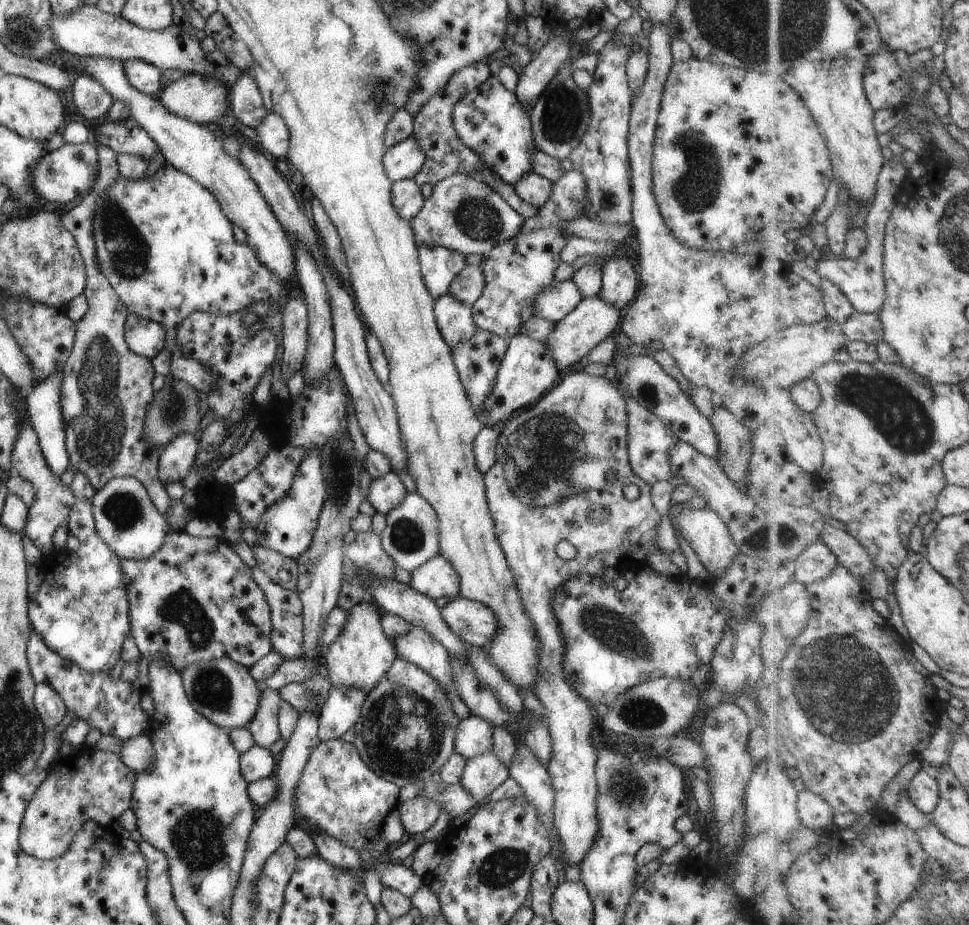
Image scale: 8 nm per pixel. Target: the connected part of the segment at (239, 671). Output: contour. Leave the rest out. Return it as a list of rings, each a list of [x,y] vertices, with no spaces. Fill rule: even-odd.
[[[229,658],[197,662],[185,666],[179,673],[187,701],[201,716],[226,730],[243,727],[251,721],[259,706],[262,686],[255,683],[248,669]]]

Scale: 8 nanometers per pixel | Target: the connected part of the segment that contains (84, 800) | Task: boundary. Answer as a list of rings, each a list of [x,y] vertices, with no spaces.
[[[81,747],[68,757],[54,761],[47,769],[47,778],[39,784],[23,812],[18,830],[19,847],[37,859],[61,856],[85,820],[93,819],[106,826],[129,809],[131,786],[133,772],[119,762],[116,753]]]

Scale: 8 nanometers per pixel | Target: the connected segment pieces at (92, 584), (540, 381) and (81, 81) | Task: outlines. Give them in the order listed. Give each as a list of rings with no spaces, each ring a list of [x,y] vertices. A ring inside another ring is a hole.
[[[91,498],[89,500],[76,499],[67,516],[68,530],[79,541],[77,550],[51,551],[44,555],[38,569],[43,572],[43,580],[37,592],[28,598],[27,617],[30,629],[39,634],[43,644],[59,654],[61,658],[76,664],[85,672],[108,672],[120,658],[123,640],[131,634],[129,627],[129,602],[127,602],[127,586],[121,574],[121,560],[103,542],[95,530],[92,514]]]
[[[516,333],[507,342],[508,346],[497,370],[491,394],[481,402],[479,410],[475,413],[479,422],[487,427],[496,423],[500,426],[521,406],[535,401],[535,398],[541,398],[543,392],[557,382],[559,375],[544,341],[532,340],[525,334]]]
[[[78,75],[72,84],[72,102],[77,112],[85,120],[103,118],[113,102],[109,92],[97,80],[85,75]]]

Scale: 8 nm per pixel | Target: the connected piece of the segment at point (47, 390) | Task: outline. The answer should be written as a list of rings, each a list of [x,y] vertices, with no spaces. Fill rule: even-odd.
[[[53,370],[49,378],[39,382],[37,386],[24,393],[25,405],[29,422],[37,434],[38,444],[47,464],[47,468],[59,478],[65,470],[70,468],[67,450],[64,446],[63,420],[59,398],[59,388],[61,387],[62,370]]]

